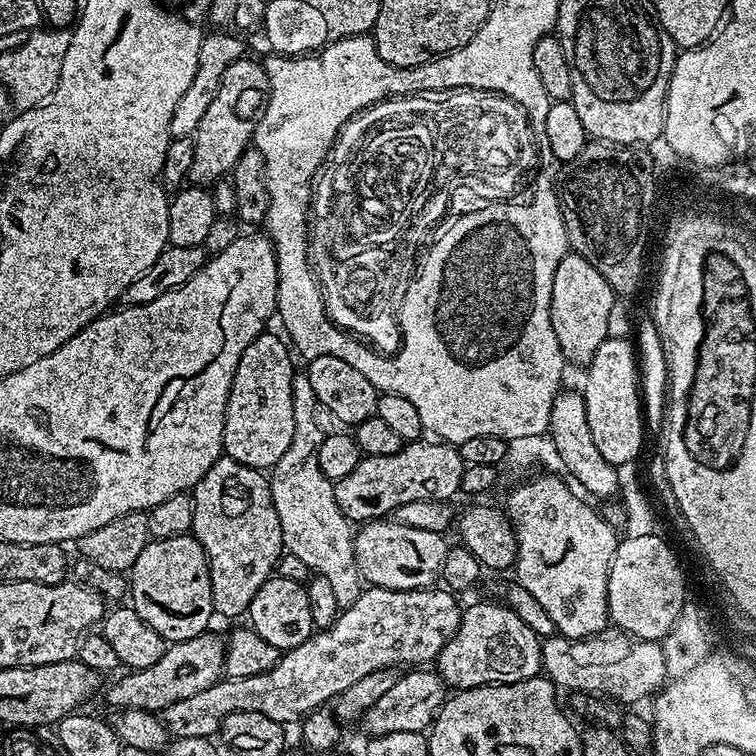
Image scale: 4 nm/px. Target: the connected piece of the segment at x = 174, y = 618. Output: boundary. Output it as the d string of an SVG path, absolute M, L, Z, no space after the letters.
M195 536L149 539L130 570L130 607L166 642L189 640L209 631L208 623L214 620L210 566Z

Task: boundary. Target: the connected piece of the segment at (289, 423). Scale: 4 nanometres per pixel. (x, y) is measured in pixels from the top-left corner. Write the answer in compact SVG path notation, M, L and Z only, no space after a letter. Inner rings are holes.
M265 330L250 342L250 346L246 346L246 350L242 350L224 415L223 455L261 470L272 469L278 458L290 450L290 438L294 438L293 353L289 345L277 336L272 330Z

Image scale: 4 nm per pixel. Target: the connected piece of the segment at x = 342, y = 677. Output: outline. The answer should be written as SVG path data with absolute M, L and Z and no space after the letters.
M440 586L415 588L414 590L390 590L389 588L365 587L363 591L361 591L359 598L352 603L349 608L343 609L328 629L313 631L312 637L310 637L306 642L302 642L302 646L291 648L290 651L283 653L280 661L278 661L273 668L266 670L262 674L221 678L218 682L214 682L214 686L206 686L206 690L200 691L199 694L193 694L190 698L182 698L178 702L166 706L162 713L164 724L168 727L169 733L176 738L202 738L203 736L209 738L215 737L220 731L220 723L230 714L234 714L235 712L257 712L258 714L266 714L266 718L274 718L274 722L278 722L285 726L291 725L291 720L295 720L295 722L299 721L314 709L323 706L323 704L335 701L336 698L346 690L346 686L354 686L354 682L358 682L358 678L366 678L366 674L374 674L383 668L396 668L397 666L401 666L400 664L408 664L404 666L431 665L433 661L435 661L438 653L440 653L440 651L446 646L446 642L450 642L450 638L455 634L460 625L462 604L459 604L456 600L459 599L457 599L453 593Z

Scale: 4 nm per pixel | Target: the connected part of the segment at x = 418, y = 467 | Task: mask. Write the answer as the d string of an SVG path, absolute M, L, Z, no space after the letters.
M421 438L405 443L404 449L398 454L390 454L390 458L364 456L358 466L346 474L346 478L335 481L334 498L338 502L338 510L342 510L349 522L378 520L395 513L398 506L406 506L406 502L451 501L451 496L460 492L465 467L459 447L432 438Z

